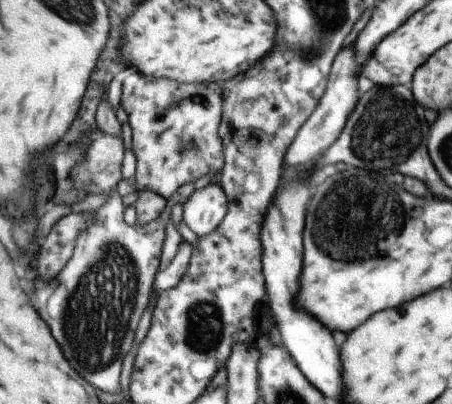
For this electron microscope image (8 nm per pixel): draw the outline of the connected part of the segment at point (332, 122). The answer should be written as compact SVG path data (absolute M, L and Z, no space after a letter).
M353 41L350 45L338 50L338 54L332 60L328 74L328 87L326 93L319 101L315 112L308 118L308 121L300 128L294 143L288 148L285 155L284 168L304 167L310 165L319 155L326 152L330 144L340 135L342 128L349 122L349 115L354 109L359 108L360 102L357 97L357 77L360 73L360 64L353 56Z

